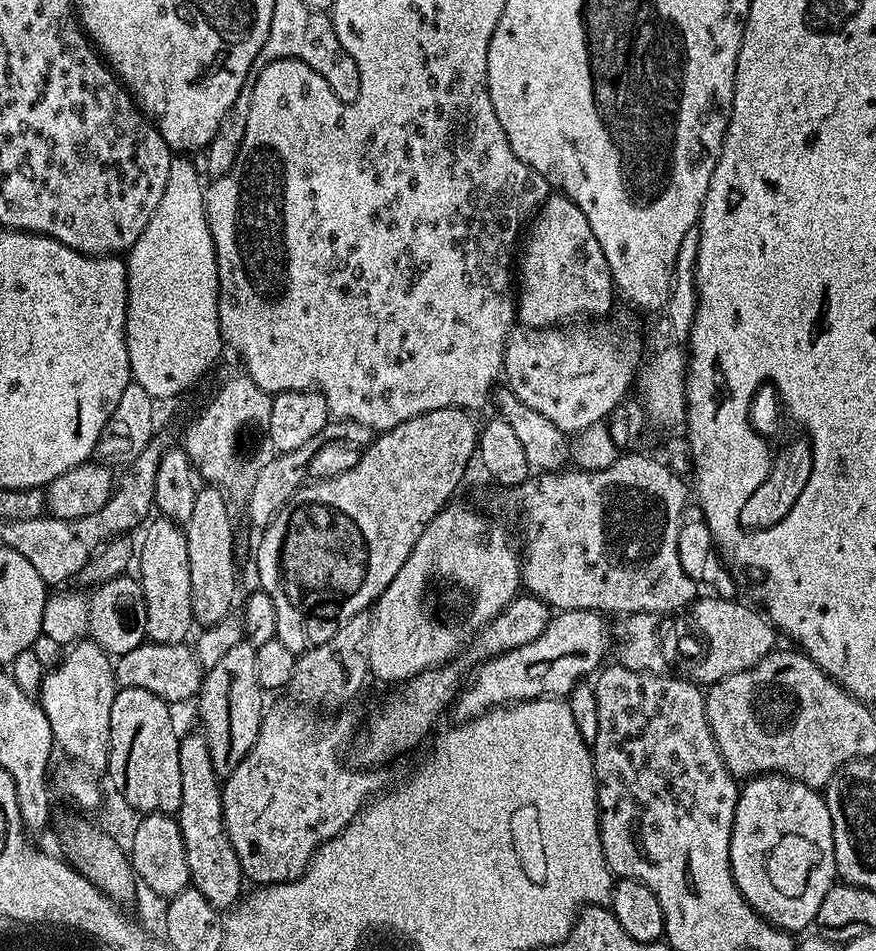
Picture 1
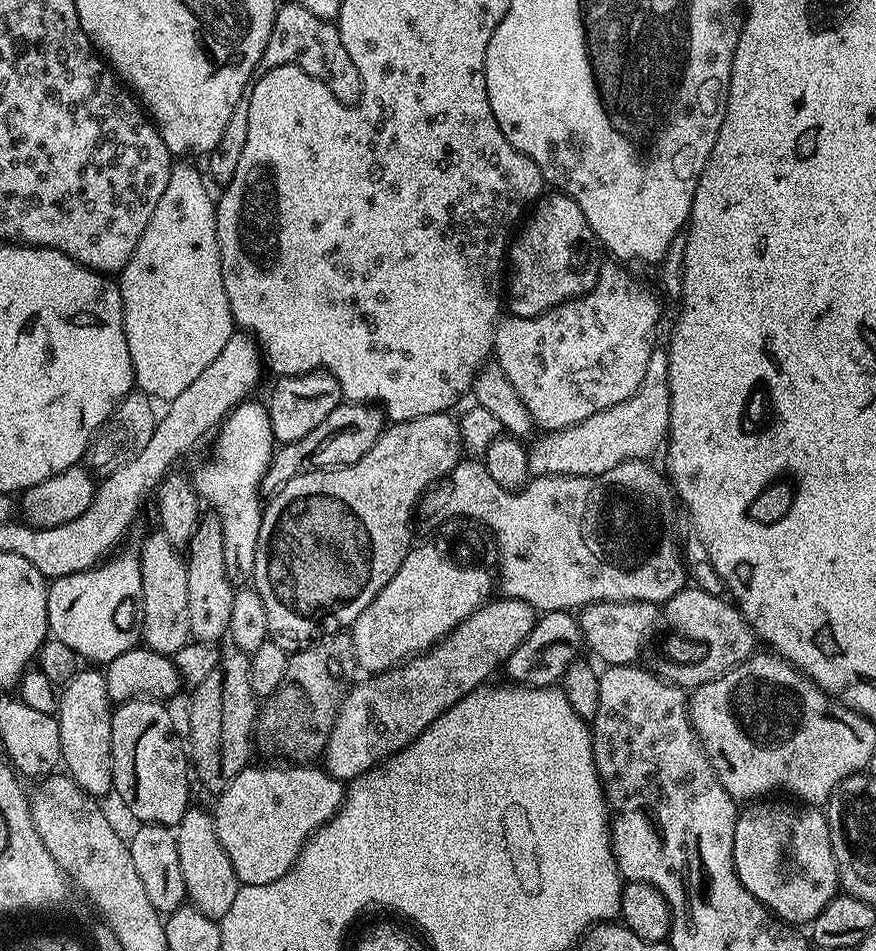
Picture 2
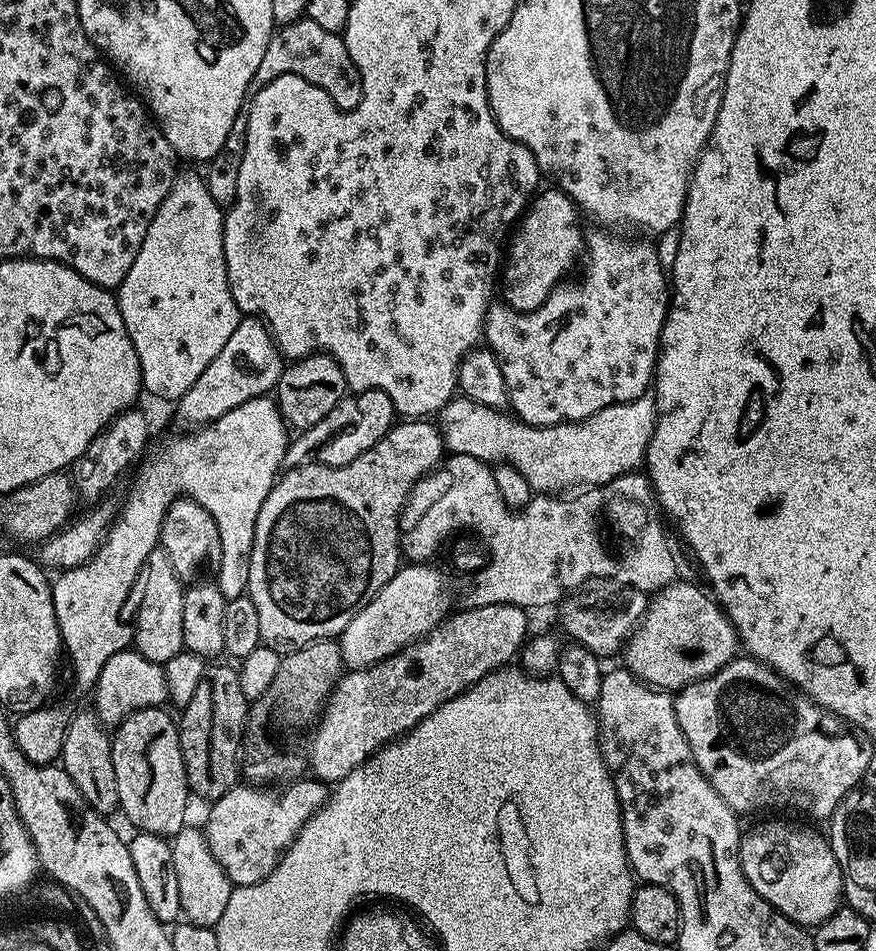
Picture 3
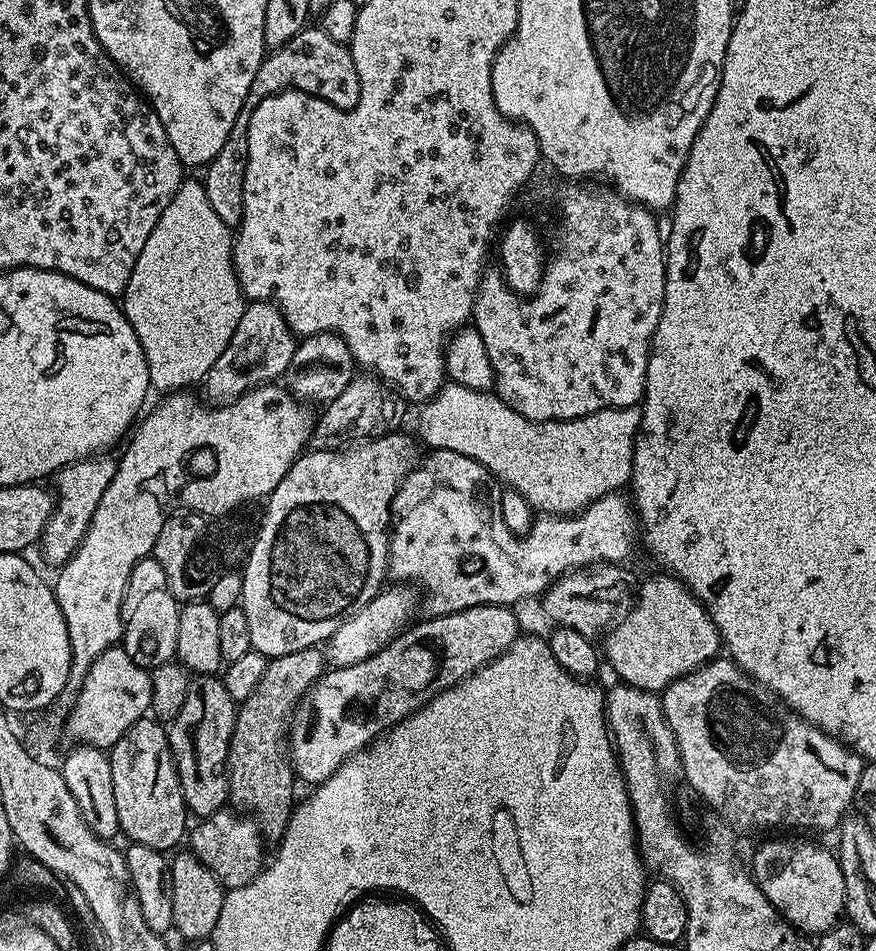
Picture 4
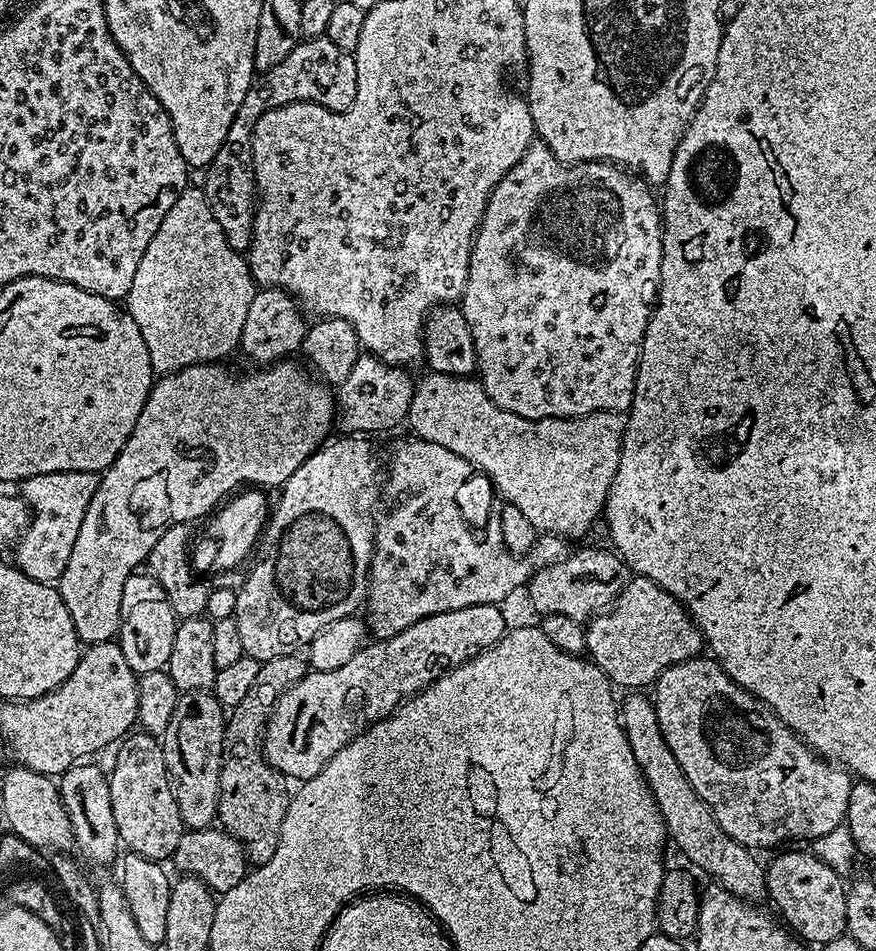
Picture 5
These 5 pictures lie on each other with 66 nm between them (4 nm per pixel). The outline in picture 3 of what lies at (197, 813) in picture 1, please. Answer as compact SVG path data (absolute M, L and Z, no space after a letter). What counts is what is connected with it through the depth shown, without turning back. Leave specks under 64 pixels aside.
M185 826L177 836L171 837L170 843L174 854L174 874L178 874L178 894L182 894L183 919L203 928L215 928L230 902L234 887L226 870L222 870L214 854L210 854L210 846L199 827Z

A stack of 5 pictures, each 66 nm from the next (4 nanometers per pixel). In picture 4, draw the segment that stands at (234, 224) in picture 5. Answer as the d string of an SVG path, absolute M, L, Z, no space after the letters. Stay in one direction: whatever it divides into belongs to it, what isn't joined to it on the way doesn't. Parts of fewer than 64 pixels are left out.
M306 26L297 36L290 38L286 46L269 51L265 55L262 66L258 66L258 74L254 74L254 82L250 82L250 94L246 94L246 102L238 114L238 122L234 122L234 130L230 130L230 138L218 150L218 154L209 163L209 174L203 180L206 198L210 198L210 206L218 213L218 218L226 222L230 230L240 226L242 206L244 205L244 159L248 157L248 123L250 114L264 98L284 92L288 88L297 88L311 96L322 98L336 108L349 112L358 106L360 97L360 79L354 66L351 51L345 45L334 42L319 26Z

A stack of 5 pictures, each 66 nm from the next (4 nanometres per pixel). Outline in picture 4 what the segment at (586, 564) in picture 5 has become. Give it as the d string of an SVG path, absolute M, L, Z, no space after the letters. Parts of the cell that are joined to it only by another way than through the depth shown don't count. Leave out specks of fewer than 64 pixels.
M601 562L565 573L541 595L545 611L556 626L577 630L588 639L607 633L626 616L634 598L636 581L626 569L623 565Z

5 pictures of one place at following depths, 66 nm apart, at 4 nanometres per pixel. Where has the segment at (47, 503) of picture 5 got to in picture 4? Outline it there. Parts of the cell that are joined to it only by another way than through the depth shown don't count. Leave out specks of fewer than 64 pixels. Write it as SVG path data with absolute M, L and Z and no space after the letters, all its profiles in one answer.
M97 454L87 460L79 460L77 464L67 464L55 473L54 507L38 541L38 549L40 548L45 562L52 570L63 568L64 563L80 548L86 530L94 518L94 510L98 502L102 502L102 494L106 486L110 486L110 478L114 478L116 463L117 461L108 457L108 454Z

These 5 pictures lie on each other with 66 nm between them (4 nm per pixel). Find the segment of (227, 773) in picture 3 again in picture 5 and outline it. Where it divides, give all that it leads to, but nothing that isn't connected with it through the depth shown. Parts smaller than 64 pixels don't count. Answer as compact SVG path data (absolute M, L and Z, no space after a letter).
M211 690L180 692L162 743L185 829L213 827L220 793L220 767L226 759L226 709Z

